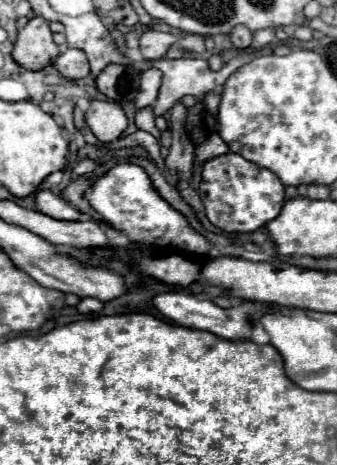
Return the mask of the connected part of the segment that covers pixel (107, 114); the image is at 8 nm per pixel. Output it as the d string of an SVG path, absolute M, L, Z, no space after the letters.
M90 101L92 105L86 111L86 125L96 135L100 143L110 143L122 135L128 125L128 119L118 103L112 101Z

